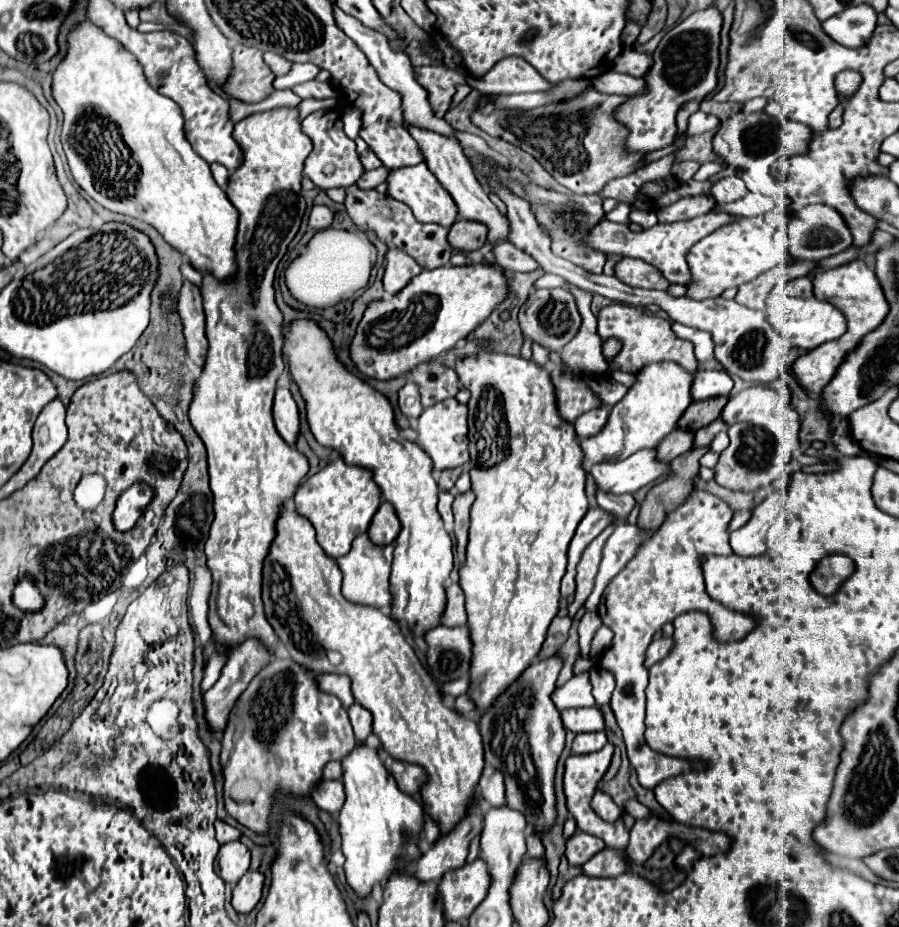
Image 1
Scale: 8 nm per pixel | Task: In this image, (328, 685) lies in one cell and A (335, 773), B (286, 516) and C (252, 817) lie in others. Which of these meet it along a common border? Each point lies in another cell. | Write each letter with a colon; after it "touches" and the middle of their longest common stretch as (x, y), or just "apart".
A: apart
B: touches (345, 675)
C: touches (329, 692)

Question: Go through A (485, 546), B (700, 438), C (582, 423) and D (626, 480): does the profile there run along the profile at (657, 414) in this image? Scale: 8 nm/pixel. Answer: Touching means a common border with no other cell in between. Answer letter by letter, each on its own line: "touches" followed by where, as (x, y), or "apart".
A: touches (583, 452)
B: apart
C: touches (602, 429)
D: touches (622, 459)

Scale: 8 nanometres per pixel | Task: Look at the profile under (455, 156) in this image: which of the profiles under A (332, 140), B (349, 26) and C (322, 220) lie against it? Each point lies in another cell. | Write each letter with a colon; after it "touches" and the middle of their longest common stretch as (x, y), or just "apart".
A: apart
B: touches (432, 131)
C: apart

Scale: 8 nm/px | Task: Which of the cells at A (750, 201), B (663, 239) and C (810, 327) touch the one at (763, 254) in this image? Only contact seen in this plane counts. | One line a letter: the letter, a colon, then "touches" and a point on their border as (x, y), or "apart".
A: touches (749, 216)
B: touches (699, 241)
C: touches (775, 295)

